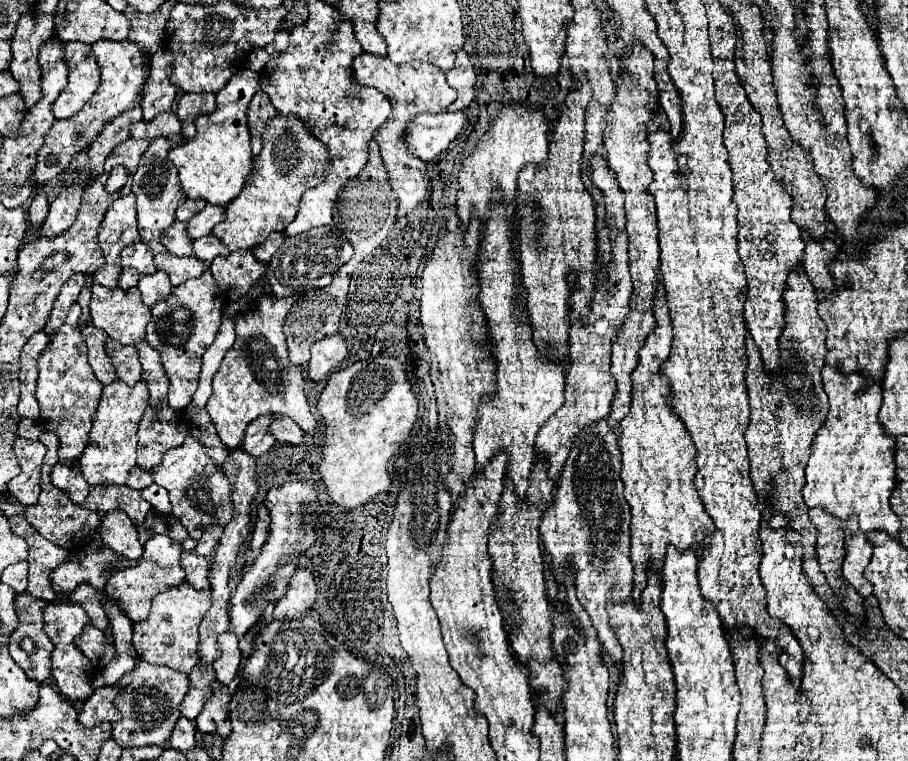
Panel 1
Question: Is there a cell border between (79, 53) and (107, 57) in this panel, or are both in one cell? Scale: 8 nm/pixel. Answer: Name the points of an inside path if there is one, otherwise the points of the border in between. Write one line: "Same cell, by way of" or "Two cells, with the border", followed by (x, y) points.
Two cells, with the border (55, 120), (68, 119), (68, 117), (75, 115), (97, 91), (100, 84), (101, 71), (98, 60), (92, 51), (92, 46)

